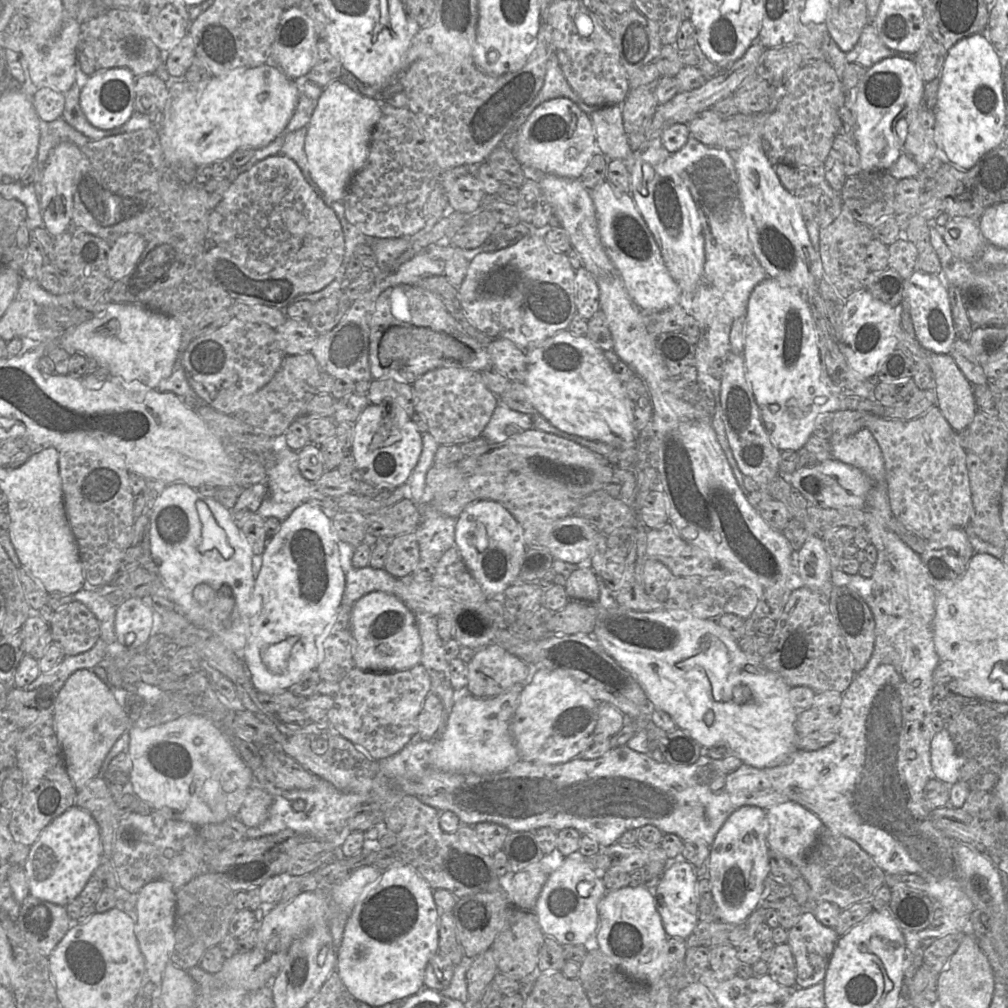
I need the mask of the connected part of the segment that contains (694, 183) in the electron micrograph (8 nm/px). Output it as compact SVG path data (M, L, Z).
M690 136L687 143L671 154L671 167L689 189L698 209L705 242L705 264L702 280L693 292L683 292L679 304L692 315L699 326L700 339L696 344L695 367L697 382L710 387L715 394L716 412L711 424L733 470L737 483L753 507L762 499L761 493L749 492L727 439L720 405L721 379L709 374L709 366L717 358L730 353L730 331L733 322L746 314L750 295L756 285L768 276L754 254L739 197L738 176L734 155L720 147L710 147Z

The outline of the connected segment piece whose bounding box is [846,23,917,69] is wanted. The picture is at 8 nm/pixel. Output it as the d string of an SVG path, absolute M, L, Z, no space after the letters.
M873 23L866 26L852 50L846 52L848 63L857 63L866 69L888 57L914 59L917 53L906 53L890 49L881 40Z

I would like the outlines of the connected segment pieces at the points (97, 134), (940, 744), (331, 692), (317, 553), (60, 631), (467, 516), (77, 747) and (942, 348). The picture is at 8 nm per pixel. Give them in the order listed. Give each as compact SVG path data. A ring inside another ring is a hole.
M76 64L76 78L73 86L64 94L65 106L63 119L75 130L97 141L112 135L112 130L101 130L87 120L80 106L80 93L89 76L85 75Z
M947 728L934 734L930 745L930 759L935 778L947 785L960 780L961 759Z
M419 663L399 671L369 671L357 667L337 682L323 681L307 698L305 714L310 722L326 726L375 760L398 753L415 738L418 715L431 692L430 676Z
M303 502L300 504L282 523L277 534L267 542L266 548L262 556L262 566L256 576L253 589L253 599L259 601L259 611L250 619L249 636L244 650L243 661L250 673L251 681L259 693L281 693L290 690L300 679L309 671L317 669L324 658L324 642L328 637L330 630L335 622L339 607L343 601L343 595L346 586L346 574L340 564L339 539L332 528L331 518L327 516L323 510L311 503ZM284 642L288 644L290 653L286 661L286 668L281 674L270 672L262 662L262 653L268 646Z
M79 601L56 610L49 626L53 641L61 645L66 656L90 650L101 637L96 616Z
M478 500L457 517L455 547L488 598L499 598L514 583L527 548L520 523L501 503Z
M90 669L77 670L66 680L56 699L53 720L66 771L77 791L99 775L114 743L133 725L110 688Z
M915 269L905 282L905 291L917 341L929 351L950 354L956 340L956 332L948 292L942 282L942 273L931 274Z

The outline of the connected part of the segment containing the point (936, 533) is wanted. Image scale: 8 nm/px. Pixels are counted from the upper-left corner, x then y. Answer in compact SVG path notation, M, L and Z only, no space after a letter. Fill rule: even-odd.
M936 405L930 408L925 414L908 421L870 415L865 427L871 431L882 450L886 471L887 495L892 514L895 518L913 531L917 532L925 540L936 540L944 536L945 533L952 528L966 528L970 525L972 517L972 494L967 468L966 450L962 448L959 443L958 432L950 426L941 410Z

